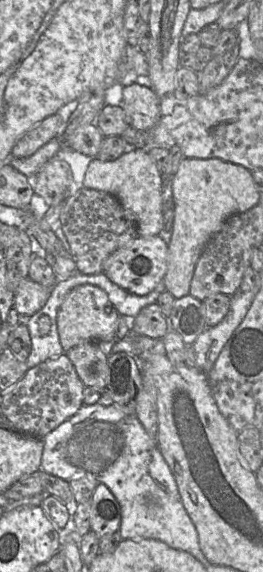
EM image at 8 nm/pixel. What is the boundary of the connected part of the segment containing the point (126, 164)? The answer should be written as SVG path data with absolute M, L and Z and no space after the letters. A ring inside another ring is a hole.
M128 146L128 150L114 161L101 161L93 158L86 170L83 187L115 196L124 211L131 214L131 221L136 226L138 236L157 236L164 225L161 174L150 157L149 151L136 148Z

